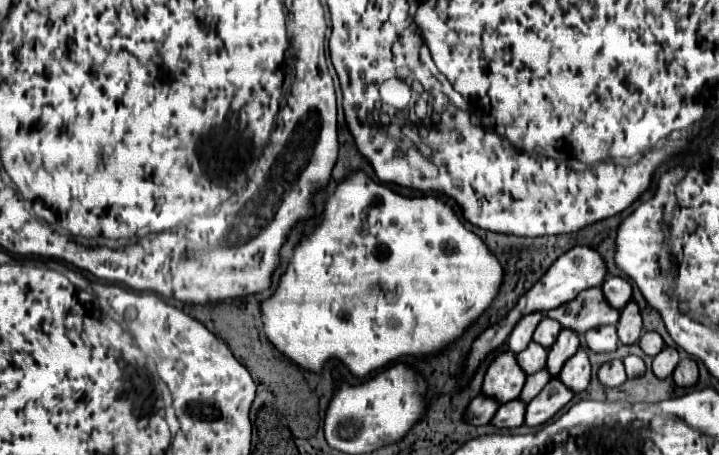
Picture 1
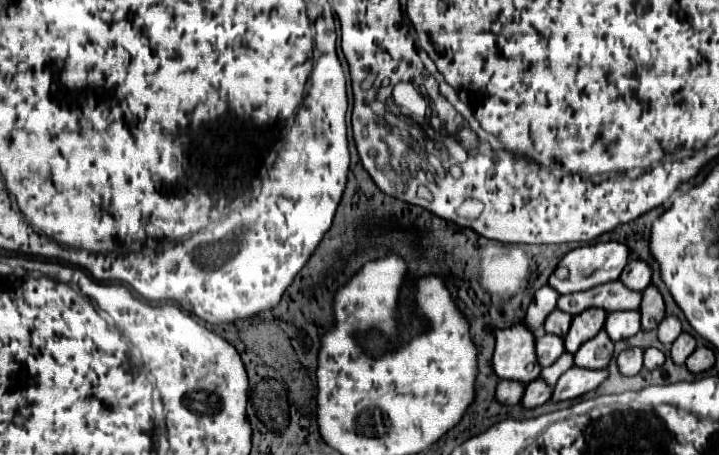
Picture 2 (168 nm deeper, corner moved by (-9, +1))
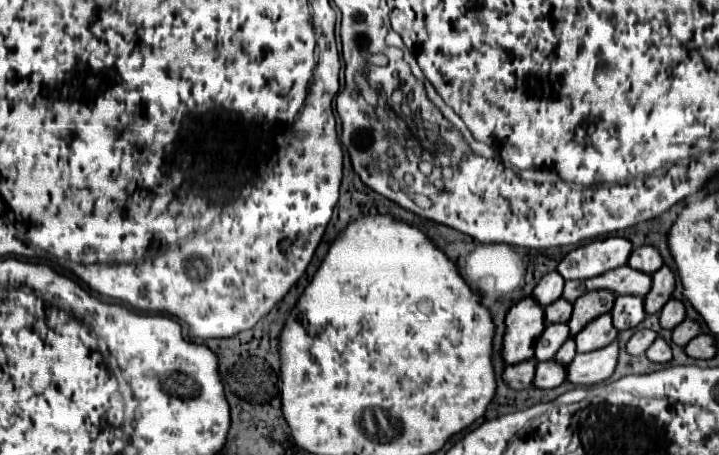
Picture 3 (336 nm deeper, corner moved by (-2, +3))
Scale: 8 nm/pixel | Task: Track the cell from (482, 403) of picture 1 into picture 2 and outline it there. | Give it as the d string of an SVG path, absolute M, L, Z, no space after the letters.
M505 379L505 381L499 381L499 385L497 385L497 399L505 405L519 403L523 393L525 393L525 383L521 383L521 381L511 381L511 379L507 381Z

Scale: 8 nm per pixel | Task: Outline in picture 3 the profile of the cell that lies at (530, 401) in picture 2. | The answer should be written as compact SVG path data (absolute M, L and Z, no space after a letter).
M550 359L550 361L538 363L532 385L538 389L554 389L560 383L564 383L564 379L566 379L566 367L562 367L554 359Z

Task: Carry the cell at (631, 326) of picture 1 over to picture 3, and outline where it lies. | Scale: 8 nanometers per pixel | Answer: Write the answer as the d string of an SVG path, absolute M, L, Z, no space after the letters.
M662 267L652 275L652 287L644 299L644 311L648 315L654 315L664 307L664 303L672 297L674 283L676 283L676 277L670 271L670 267Z

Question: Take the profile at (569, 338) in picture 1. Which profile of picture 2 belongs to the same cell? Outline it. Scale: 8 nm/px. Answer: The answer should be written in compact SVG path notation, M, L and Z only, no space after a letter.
M585 309L583 313L575 315L571 321L571 329L565 335L565 347L569 353L575 353L585 341L595 337L607 319L605 309Z

